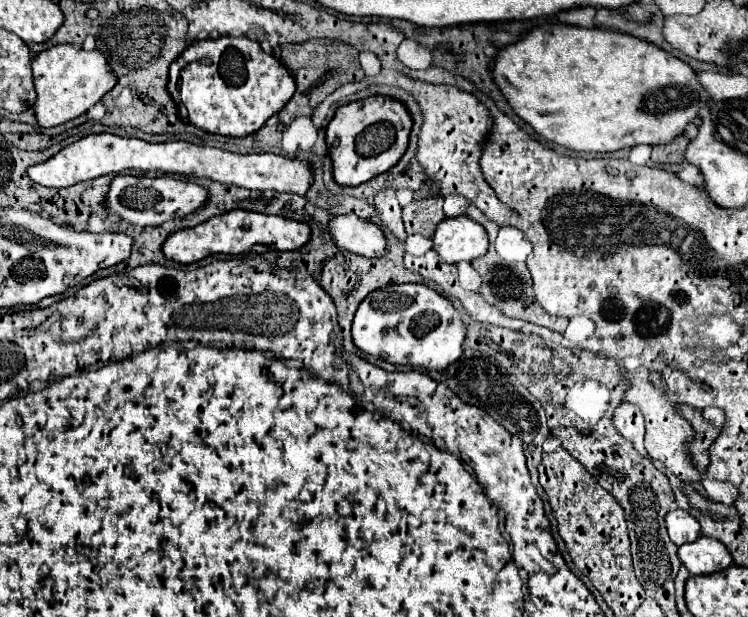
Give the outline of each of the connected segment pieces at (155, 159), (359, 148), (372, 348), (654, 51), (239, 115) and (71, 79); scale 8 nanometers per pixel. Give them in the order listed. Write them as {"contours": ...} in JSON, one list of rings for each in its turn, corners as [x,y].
{"contours":[[[[88,134],[78,142],[60,150],[52,160],[44,164],[28,168],[28,176],[48,188],[64,188],[74,186],[84,180],[100,178],[104,174],[118,174],[122,170],[164,170],[164,172],[178,172],[184,176],[196,178],[210,178],[224,184],[236,184],[250,190],[278,190],[278,192],[294,192],[304,196],[314,182],[314,170],[310,162],[292,160],[278,154],[234,154],[224,152],[210,146],[196,146],[190,142],[164,142],[152,144],[140,138],[122,138],[116,134]]],[[[370,96],[344,104],[326,128],[326,142],[334,160],[334,180],[340,186],[358,186],[388,172],[404,156],[410,140],[412,116],[404,102],[388,96]]],[[[392,284],[366,296],[352,324],[356,348],[388,360],[426,370],[444,370],[462,354],[466,326],[460,312],[436,290],[424,284]]],[[[542,24],[536,26],[534,30],[530,30],[524,38],[520,38],[516,44],[504,46],[500,50],[500,54],[496,56],[496,66],[492,70],[492,76],[498,84],[498,88],[502,90],[502,94],[506,96],[506,100],[510,102],[510,106],[514,108],[514,112],[526,120],[540,136],[544,136],[546,140],[560,144],[568,150],[576,150],[576,152],[616,152],[620,148],[634,148],[638,144],[668,144],[672,142],[676,136],[680,136],[686,126],[698,116],[698,110],[710,104],[710,94],[704,90],[704,86],[698,82],[696,72],[682,60],[678,60],[676,56],[664,52],[662,48],[658,48],[652,42],[634,38],[630,34],[620,34],[620,32],[608,32],[604,28],[578,28],[578,26],[566,26],[566,24]]],[[[220,36],[210,40],[196,40],[192,42],[176,62],[170,66],[170,82],[168,92],[172,94],[178,108],[186,108],[188,122],[210,132],[222,136],[248,136],[264,126],[264,122],[280,112],[286,102],[292,98],[296,88],[294,76],[290,70],[272,54],[264,52],[260,44],[250,40],[248,36]]],[[[60,44],[52,46],[44,52],[40,52],[32,60],[32,72],[34,72],[34,86],[36,86],[36,118],[42,128],[64,124],[72,118],[82,116],[90,106],[98,104],[106,92],[110,92],[118,76],[110,70],[106,56],[100,50],[82,50],[72,44]]]]}

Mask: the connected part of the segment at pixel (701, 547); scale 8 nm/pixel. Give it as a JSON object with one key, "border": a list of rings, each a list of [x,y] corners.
{"border":[[[700,536],[696,542],[682,544],[678,548],[678,556],[692,576],[720,572],[732,564],[728,548],[720,540],[710,536]]]}

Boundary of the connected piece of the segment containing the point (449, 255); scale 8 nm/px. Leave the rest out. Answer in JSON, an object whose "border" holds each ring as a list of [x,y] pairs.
{"border":[[[468,216],[446,218],[434,234],[434,250],[448,264],[456,264],[460,260],[472,262],[480,258],[488,250],[488,234],[486,230],[470,220]]]}

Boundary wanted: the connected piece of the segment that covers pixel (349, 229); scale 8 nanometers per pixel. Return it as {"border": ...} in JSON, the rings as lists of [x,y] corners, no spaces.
{"border":[[[356,214],[336,216],[330,220],[328,230],[336,240],[336,246],[360,254],[360,256],[382,256],[386,252],[386,238],[380,226],[370,220],[362,220]]]}

